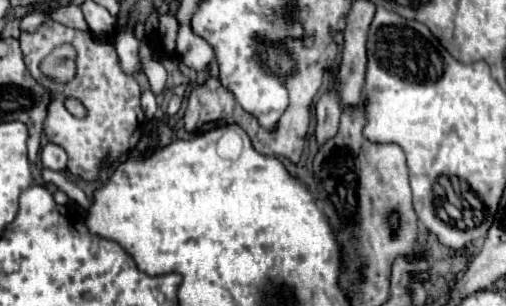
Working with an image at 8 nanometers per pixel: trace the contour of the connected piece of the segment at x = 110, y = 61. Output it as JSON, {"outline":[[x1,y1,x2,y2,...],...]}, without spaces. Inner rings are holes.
{"outline":[[47,21,33,33,33,43,23,45,23,57,31,77,35,77,37,83,41,83,53,97,47,107,43,133,51,143,67,151,69,173,87,181,95,181,99,177,101,161,107,161,107,165,111,165,113,161,119,159,119,155,125,155,135,147,141,135,139,133,141,119,147,121,145,113,141,111,141,101,139,101,141,91,135,77,125,75,121,71,117,63,117,53,109,41,97,39,91,31,79,31,55,21],[67,41,77,47,77,77,69,81,69,85,57,85,45,79,45,75,41,75,39,63,45,55,53,51,55,45,61,45],[67,97,81,99,81,103,87,107,87,117,83,119,73,117,63,105],[135,133,137,133,137,141,135,141]]}

